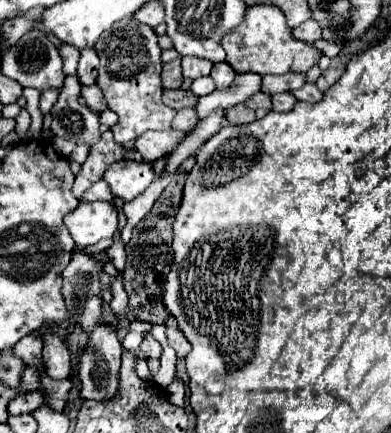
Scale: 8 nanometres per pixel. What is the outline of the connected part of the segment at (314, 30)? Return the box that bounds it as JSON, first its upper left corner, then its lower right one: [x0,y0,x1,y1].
[293,18,321,44]

